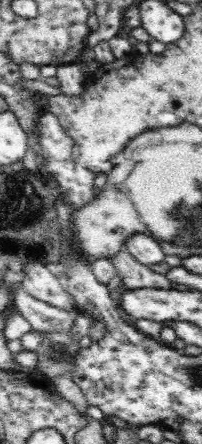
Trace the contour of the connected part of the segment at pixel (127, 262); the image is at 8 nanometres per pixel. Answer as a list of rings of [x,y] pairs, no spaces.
[[[125,250],[107,260],[112,260],[117,268],[117,275],[123,277],[123,289],[155,288],[173,290],[176,288],[163,274],[152,272],[149,270],[148,266],[138,262]]]

